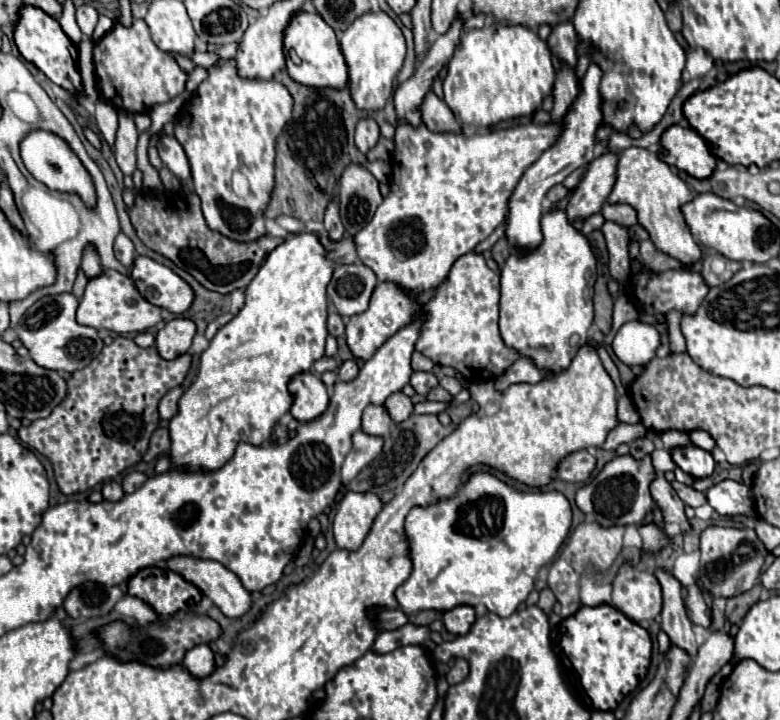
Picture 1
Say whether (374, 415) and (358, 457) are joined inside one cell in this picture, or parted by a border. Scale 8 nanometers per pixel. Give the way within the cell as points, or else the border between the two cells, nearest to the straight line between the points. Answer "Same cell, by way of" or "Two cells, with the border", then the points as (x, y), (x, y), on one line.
Two cells, with the border (362, 431), (365, 432), (365, 434), (369, 434), (369, 436), (378, 436), (379, 438), (384, 439)

